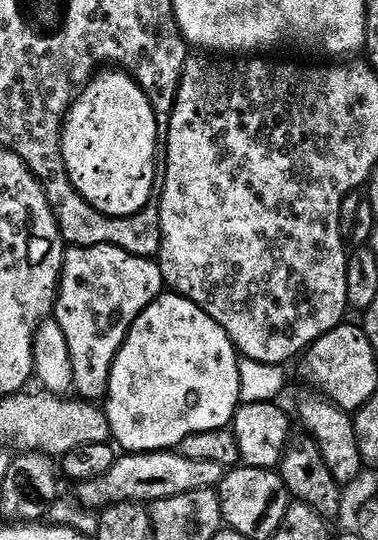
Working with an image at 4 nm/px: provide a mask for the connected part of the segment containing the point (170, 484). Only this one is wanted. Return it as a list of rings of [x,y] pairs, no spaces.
[[[175,450],[133,452],[120,455],[109,474],[78,485],[77,499],[80,504],[92,510],[102,510],[126,500],[154,502],[190,492],[214,489],[223,481],[224,475],[224,465],[217,462],[193,462],[193,458],[180,456]]]

